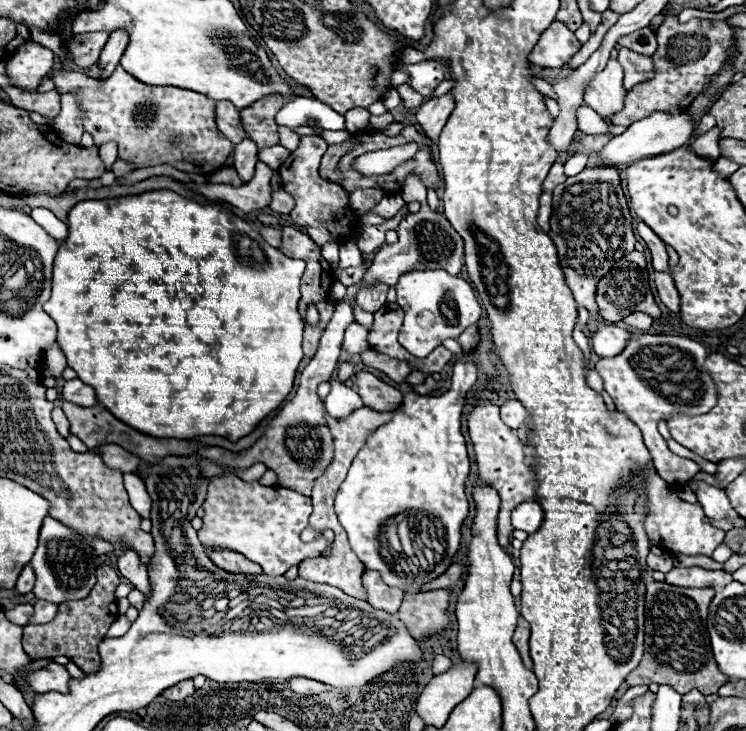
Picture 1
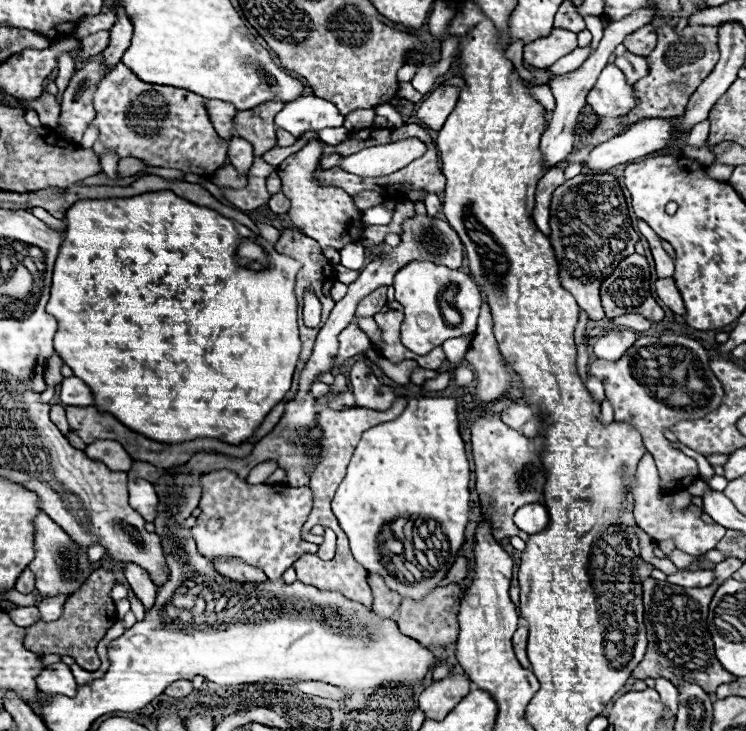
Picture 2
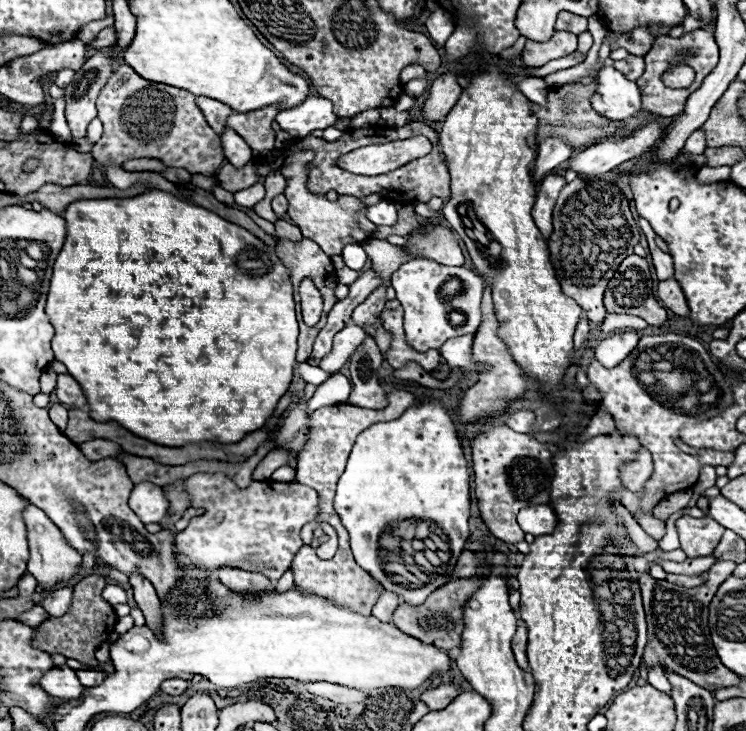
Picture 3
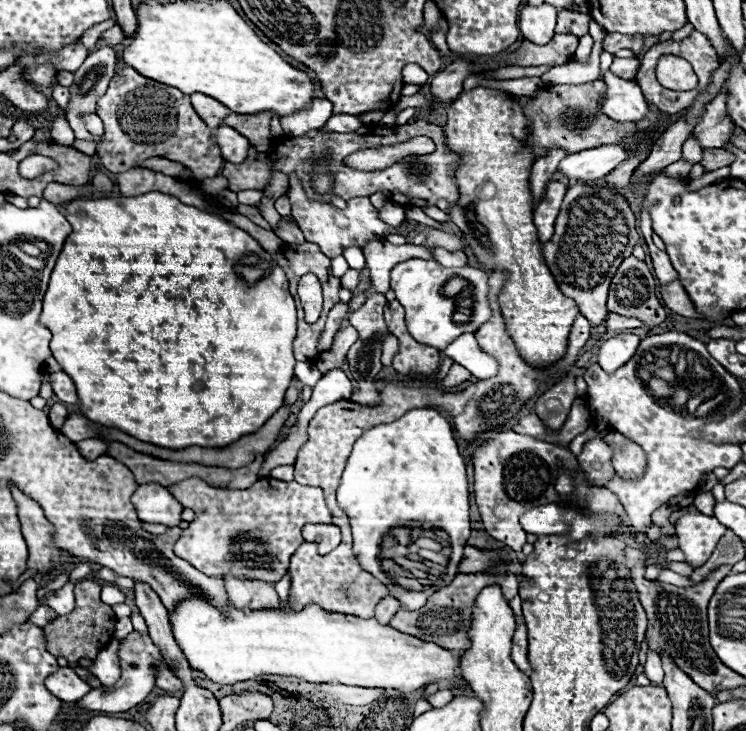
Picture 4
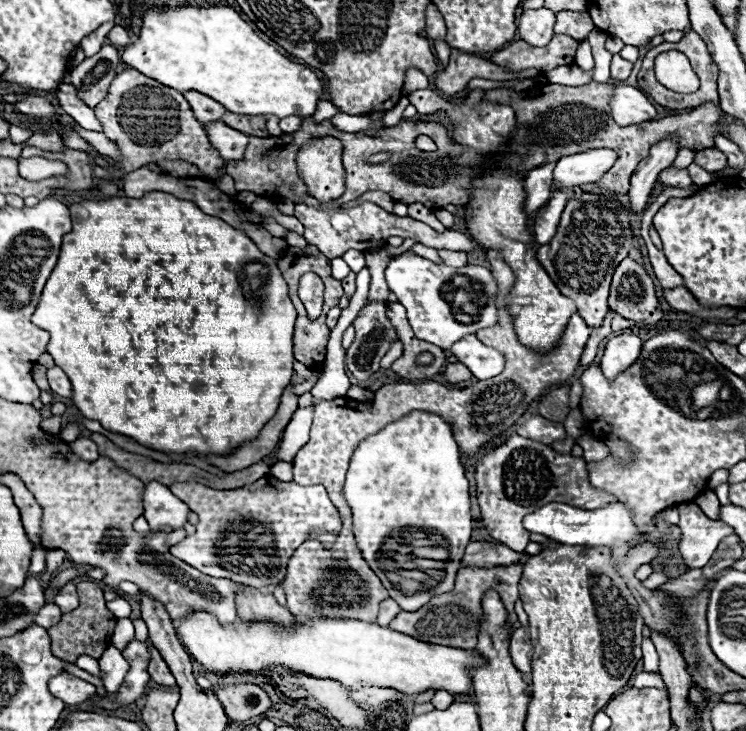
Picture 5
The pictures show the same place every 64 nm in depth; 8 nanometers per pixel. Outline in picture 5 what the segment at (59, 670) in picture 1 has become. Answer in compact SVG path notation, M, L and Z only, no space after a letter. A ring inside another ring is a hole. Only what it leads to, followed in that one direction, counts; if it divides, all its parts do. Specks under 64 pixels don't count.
M62 672L56 678L52 678L48 686L50 686L50 692L68 706L88 702L96 694L94 684L90 684L86 680L80 680L76 676L68 674L68 672Z

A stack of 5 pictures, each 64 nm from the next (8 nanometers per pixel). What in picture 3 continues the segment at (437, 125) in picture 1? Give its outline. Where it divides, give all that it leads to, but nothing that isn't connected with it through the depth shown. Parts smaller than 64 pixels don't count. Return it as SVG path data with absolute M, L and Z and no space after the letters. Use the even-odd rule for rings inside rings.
M456 72L440 74L430 88L432 88L432 98L428 96L422 114L428 120L442 120L462 94L462 86L458 84L458 74Z

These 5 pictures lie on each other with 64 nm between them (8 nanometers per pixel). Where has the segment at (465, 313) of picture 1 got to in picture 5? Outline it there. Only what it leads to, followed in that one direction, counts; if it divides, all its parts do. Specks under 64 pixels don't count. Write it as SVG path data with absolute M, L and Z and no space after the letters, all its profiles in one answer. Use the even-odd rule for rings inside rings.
M404 252L404 254L400 254L400 256L396 256L388 262L388 266L384 270L384 276L386 276L388 288L398 296L398 302L406 308L408 322L410 322L414 334L420 340L426 340L430 344L440 346L442 350L448 350L462 336L476 334L478 330L490 328L498 322L498 310L496 310L496 304L494 304L494 296L498 292L498 286L496 286L496 280L494 280L490 268L486 268L486 266L466 264L462 268L452 268L452 266L446 266L446 264L434 264L434 262L430 262L422 256L416 256L414 252ZM456 276L464 276L470 282L478 282L480 292L484 292L484 296L486 296L486 304L484 304L484 308L478 316L478 322L472 322L472 326L466 326L466 324L458 322L452 314L450 302L442 296L442 288L448 282L452 282Z

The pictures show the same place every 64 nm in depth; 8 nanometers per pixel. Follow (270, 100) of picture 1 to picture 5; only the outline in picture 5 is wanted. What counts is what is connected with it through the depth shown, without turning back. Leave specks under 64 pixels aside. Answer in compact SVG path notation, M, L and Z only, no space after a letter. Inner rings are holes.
M226 112L222 116L222 122L234 130L248 134L248 136L268 136L264 116L234 116L232 112Z

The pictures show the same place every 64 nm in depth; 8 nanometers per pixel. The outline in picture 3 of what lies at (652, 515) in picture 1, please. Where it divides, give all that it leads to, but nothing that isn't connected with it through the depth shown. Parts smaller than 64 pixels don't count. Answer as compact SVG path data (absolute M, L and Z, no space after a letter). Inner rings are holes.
M640 448L636 452L634 460L620 466L622 484L636 492L642 490L642 486L646 484L650 474L652 474L652 458L650 458L650 452L646 452L646 448ZM652 512L646 514L646 516L640 516L640 518L638 518L638 524L640 524L654 540L660 540L660 538L664 536L664 532L666 532L666 526L664 526L662 522L658 522L658 520L652 516ZM682 516L676 520L676 530L680 536L682 550L688 554L688 558L698 558L714 552L726 528L722 528L710 516L706 518Z

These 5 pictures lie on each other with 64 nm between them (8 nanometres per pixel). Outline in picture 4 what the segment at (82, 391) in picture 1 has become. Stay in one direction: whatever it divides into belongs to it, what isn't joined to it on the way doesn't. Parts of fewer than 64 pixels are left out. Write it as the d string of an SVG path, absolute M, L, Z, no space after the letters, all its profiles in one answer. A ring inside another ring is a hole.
M62 370L60 372L50 372L50 384L54 388L54 394L64 402L64 404L76 404L78 396L76 396L76 386L70 380L70 376L66 376Z

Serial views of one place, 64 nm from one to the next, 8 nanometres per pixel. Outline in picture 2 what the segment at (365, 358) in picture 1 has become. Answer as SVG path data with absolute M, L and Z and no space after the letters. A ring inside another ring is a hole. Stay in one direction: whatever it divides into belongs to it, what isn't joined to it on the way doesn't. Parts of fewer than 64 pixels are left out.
M380 358L378 360L378 366L386 372L388 378L392 378L398 384L410 383L410 374L418 368L418 364L414 360L404 360L400 364L392 364L386 358Z

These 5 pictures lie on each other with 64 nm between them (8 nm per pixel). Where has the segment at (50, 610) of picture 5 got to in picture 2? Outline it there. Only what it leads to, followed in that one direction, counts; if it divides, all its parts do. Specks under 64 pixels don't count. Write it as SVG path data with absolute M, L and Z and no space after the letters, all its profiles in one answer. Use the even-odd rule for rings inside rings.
M26 606L26 608L16 608L10 612L10 618L14 620L14 624L18 626L32 626L36 622L40 622L40 612L36 606Z

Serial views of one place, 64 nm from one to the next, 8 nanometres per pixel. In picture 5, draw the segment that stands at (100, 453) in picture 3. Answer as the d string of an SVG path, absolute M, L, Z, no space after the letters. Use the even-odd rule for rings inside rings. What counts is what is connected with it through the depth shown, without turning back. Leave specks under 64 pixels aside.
M78 438L78 440L74 440L74 442L68 442L68 446L70 446L70 450L72 450L76 456L80 456L84 462L94 462L94 460L98 458L98 448L96 448L96 444L94 444L92 440L88 440L88 438Z

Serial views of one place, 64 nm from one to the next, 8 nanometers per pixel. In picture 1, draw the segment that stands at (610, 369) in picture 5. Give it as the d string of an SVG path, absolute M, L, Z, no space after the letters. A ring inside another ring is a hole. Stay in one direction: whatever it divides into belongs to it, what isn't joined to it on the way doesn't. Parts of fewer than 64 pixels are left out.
M602 326L592 334L592 352L596 352L600 358L612 358L626 348L630 342L630 332L620 326Z

